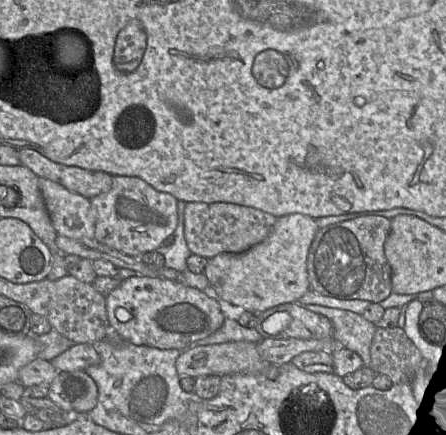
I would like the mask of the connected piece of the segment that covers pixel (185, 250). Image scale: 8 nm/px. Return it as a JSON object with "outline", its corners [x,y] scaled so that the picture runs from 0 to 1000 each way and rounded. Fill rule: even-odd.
{"outline":[[[399,460],[397,490],[399,515],[395,529],[379,554],[368,554],[368,563],[348,575],[370,591],[370,611],[399,625],[419,621],[419,593],[430,584],[413,545],[413,476],[419,464]]]}

